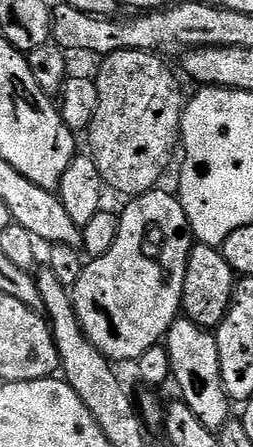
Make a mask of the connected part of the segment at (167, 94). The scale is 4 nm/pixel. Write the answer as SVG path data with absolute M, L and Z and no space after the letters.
M121 50L102 57L99 74L95 77L97 86L97 114L89 129L91 149L89 155L94 160L104 184L121 190L129 198L150 192L163 176L163 171L171 164L171 155L176 155L181 140L181 125L185 96L179 93L179 84L173 73L167 69L162 55L137 50Z

